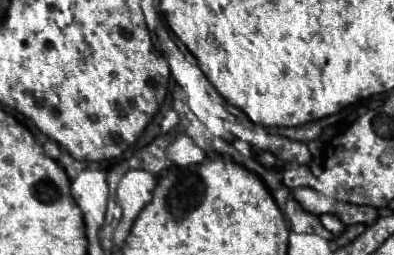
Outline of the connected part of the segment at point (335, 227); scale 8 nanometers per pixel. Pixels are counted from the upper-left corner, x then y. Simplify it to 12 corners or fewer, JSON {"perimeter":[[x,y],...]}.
{"perimeter":[[323,213],[321,225],[335,237],[345,231],[335,213]]}

